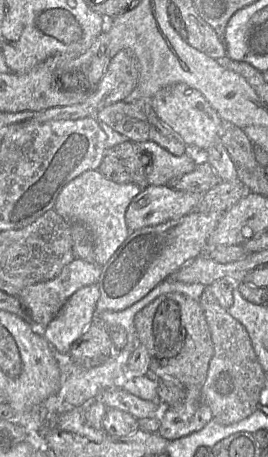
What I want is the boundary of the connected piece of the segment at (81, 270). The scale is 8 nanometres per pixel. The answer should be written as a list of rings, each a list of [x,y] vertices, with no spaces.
[[[75,258],[55,278],[25,287],[19,294],[32,320],[46,327],[79,289],[97,284],[101,266]]]

